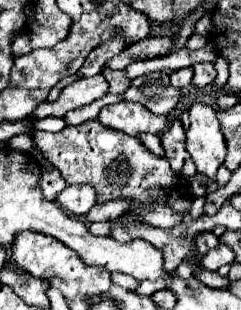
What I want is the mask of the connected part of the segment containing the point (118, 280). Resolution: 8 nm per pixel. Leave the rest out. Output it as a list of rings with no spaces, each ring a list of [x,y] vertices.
[[[114,273],[114,275],[112,275],[112,279],[114,279],[114,283],[116,283],[116,285],[120,285],[120,287],[124,287],[124,289],[128,289],[128,291],[136,291],[136,289],[138,289],[138,281],[136,281],[136,279],[132,279],[132,277],[128,277],[128,275]]]

